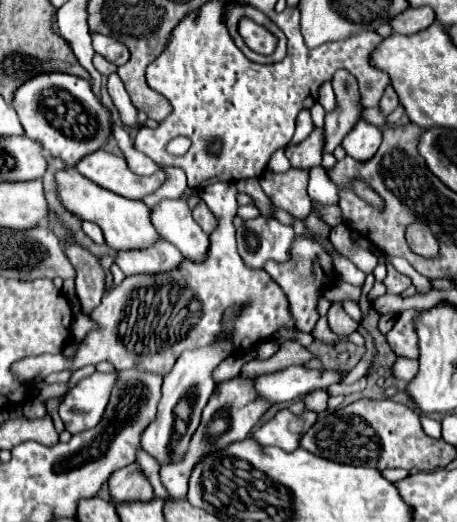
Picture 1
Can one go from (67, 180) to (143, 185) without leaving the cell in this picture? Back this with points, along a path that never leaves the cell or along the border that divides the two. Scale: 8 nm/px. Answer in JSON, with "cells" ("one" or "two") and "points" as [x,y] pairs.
{"cells":"two","points":[[79,170],[86,179],[93,181],[96,185],[111,191],[113,194],[121,195],[126,199],[142,200]]}

